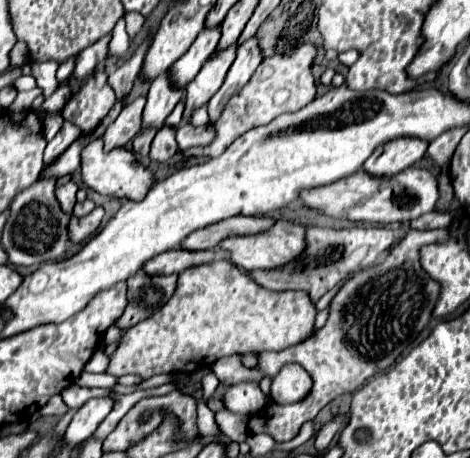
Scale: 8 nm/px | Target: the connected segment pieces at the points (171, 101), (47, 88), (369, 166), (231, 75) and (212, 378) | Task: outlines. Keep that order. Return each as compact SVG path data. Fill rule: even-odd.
M168 74L158 76L152 84L150 84L150 92L148 92L148 102L142 114L142 128L138 134L146 132L148 128L160 130L164 126L164 120L170 116L170 112L174 110L174 106L178 104L178 100L184 96L182 90L176 90L170 86L168 82Z
M50 60L42 64L35 62L27 62L23 65L22 73L25 75L33 75L36 79L38 87L41 87L43 91L43 97L46 99L51 96L58 87L58 81L56 80L56 72L59 64Z
M398 138L394 142L386 142L386 146L378 146L362 168L366 174L376 178L390 178L422 160L426 148L428 144L418 138Z
M250 38L248 42L238 46L236 60L230 66L222 88L208 102L210 122L214 122L214 118L218 118L218 114L222 114L222 106L226 106L226 102L234 94L238 94L238 90L242 90L242 86L246 86L246 82L252 78L252 74L260 62L262 62L262 54L260 54L256 38Z
M212 371L206 373L201 379L203 389L203 402L207 402L219 385L219 381Z

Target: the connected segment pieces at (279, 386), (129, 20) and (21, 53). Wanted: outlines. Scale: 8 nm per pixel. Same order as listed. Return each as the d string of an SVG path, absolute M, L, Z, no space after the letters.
M288 364L272 378L270 394L276 404L294 404L306 398L310 388L312 380L308 373L298 364Z
M126 12L124 20L126 20L126 30L130 32L130 38L134 38L144 26L144 16L136 14L136 12Z
M16 42L16 46L10 52L10 62L12 64L24 64L26 62L26 44L24 42Z

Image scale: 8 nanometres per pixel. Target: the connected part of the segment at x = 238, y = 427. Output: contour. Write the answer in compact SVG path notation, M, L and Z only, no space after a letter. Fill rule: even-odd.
M220 410L216 412L216 422L222 430L224 436L228 436L234 442L244 442L248 432L246 432L246 424L248 424L248 416L244 414L234 414L230 410Z

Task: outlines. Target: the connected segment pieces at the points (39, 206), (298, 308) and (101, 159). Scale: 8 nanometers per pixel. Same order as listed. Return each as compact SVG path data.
M38 180L30 188L22 190L10 204L10 218L4 226L2 234L2 246L8 252L8 258L16 266L32 266L48 260L58 260L68 242L68 220L70 214L64 214L60 210L60 204L54 196L56 180Z
M230 260L210 262L202 266L192 266L178 276L178 288L174 296L148 320L132 326L126 330L118 342L118 348L110 356L108 374L124 376L134 374L142 380L164 374L164 372L194 372L202 366L212 366L218 358L230 354L248 354L248 352L262 352L262 350L286 350L298 342L304 342L312 336L314 322L316 322L316 304L310 302L310 294L302 290L266 290L258 286L250 278L248 272L234 266Z
M92 140L90 144L86 144L86 148L82 150L82 180L84 184L98 192L98 194L106 194L106 196L120 196L120 198L132 198L132 200L142 200L146 196L146 192L150 190L154 178L152 172L148 172L146 168L142 168L142 164L136 160L134 152L128 148L118 148L118 150L110 150L106 152L102 146L102 140Z

